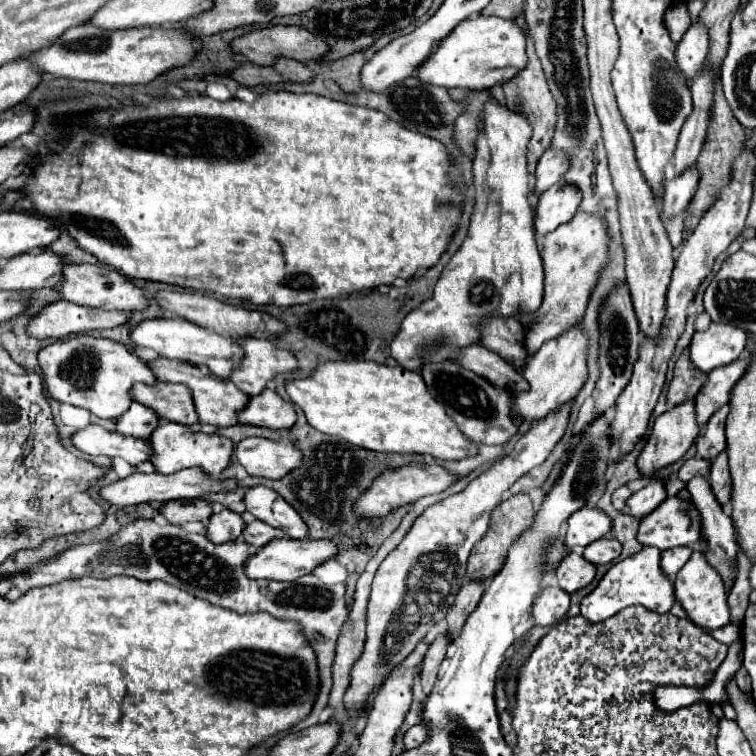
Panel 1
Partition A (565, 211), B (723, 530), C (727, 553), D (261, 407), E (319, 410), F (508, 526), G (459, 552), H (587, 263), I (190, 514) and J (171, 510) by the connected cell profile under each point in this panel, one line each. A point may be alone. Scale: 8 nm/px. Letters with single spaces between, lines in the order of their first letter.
A
B C
D
E
F
G
H
I J

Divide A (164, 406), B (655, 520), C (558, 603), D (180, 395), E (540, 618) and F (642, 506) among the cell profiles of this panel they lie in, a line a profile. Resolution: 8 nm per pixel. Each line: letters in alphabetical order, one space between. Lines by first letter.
A D
B
C E
F

